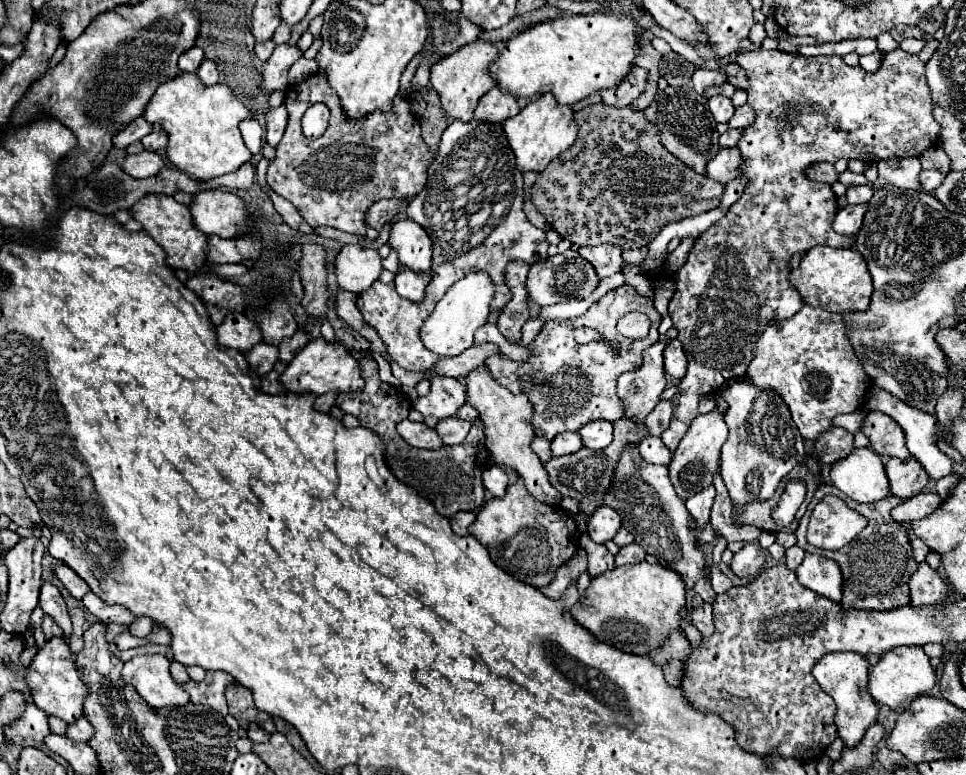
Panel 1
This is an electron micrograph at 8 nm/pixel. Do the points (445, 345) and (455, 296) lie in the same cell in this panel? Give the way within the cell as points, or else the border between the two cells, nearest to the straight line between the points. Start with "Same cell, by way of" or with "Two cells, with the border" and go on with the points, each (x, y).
Same cell, by way of (449, 336)

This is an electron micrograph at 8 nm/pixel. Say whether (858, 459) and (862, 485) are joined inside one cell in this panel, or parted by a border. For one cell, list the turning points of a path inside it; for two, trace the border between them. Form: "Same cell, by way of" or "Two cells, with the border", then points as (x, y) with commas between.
Same cell, by way of (857, 472)

